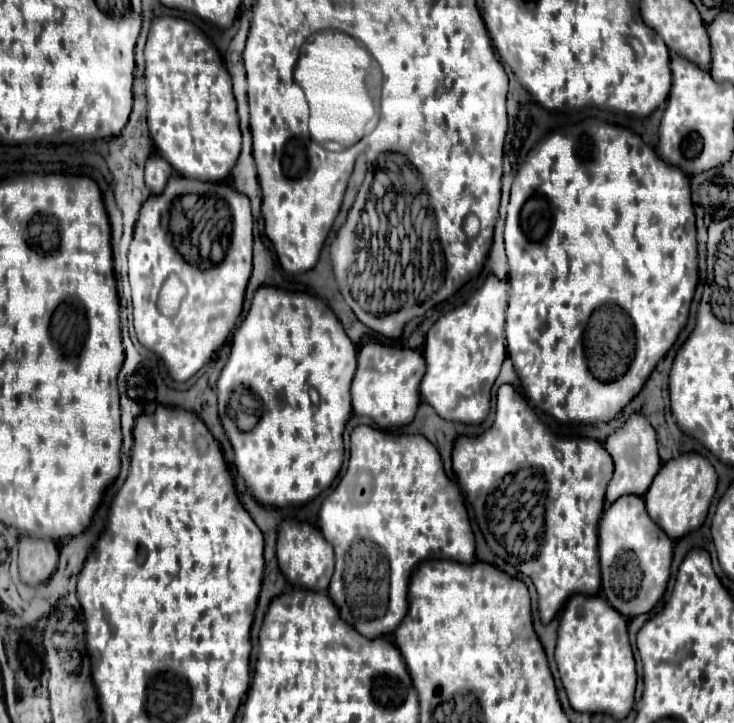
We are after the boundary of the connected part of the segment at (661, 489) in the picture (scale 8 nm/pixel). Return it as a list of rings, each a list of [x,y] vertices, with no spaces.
[[[685,452],[661,466],[643,498],[653,522],[657,522],[669,534],[669,538],[677,540],[703,524],[715,488],[717,488],[717,474],[711,462],[697,452]]]

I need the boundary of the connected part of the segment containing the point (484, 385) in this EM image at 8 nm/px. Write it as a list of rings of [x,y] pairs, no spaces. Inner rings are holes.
[[[495,274],[451,314],[443,314],[429,332],[425,342],[427,374],[421,380],[421,396],[445,420],[463,424],[481,424],[489,414],[491,386],[507,356],[505,350],[505,310],[509,286]]]

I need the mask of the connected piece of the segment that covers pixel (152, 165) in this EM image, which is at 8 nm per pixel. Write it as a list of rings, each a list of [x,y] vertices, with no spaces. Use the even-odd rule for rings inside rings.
[[[153,154],[145,162],[145,184],[149,186],[151,194],[161,194],[167,184],[167,178],[173,174],[173,166],[165,162],[159,154]]]

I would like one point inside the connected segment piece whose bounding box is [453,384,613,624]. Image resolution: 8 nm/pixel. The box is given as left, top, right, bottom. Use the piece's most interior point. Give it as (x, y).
(519, 472)

